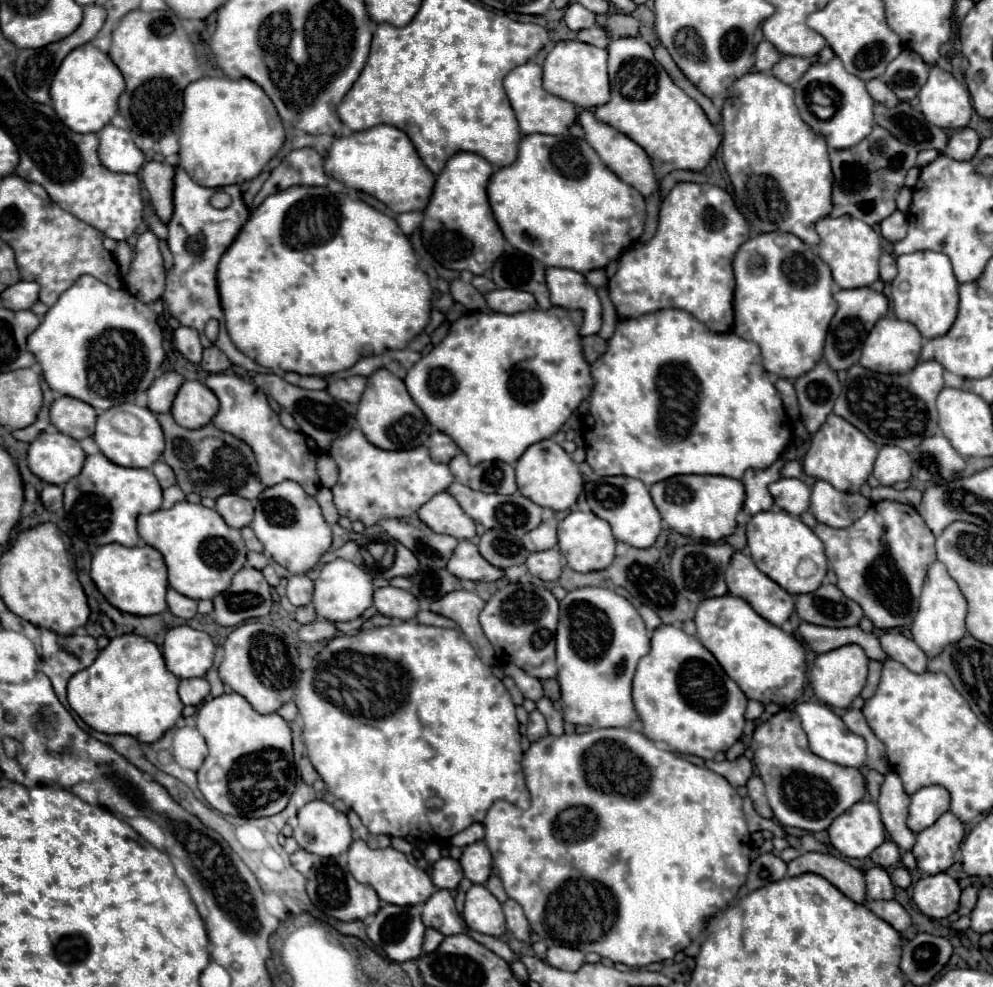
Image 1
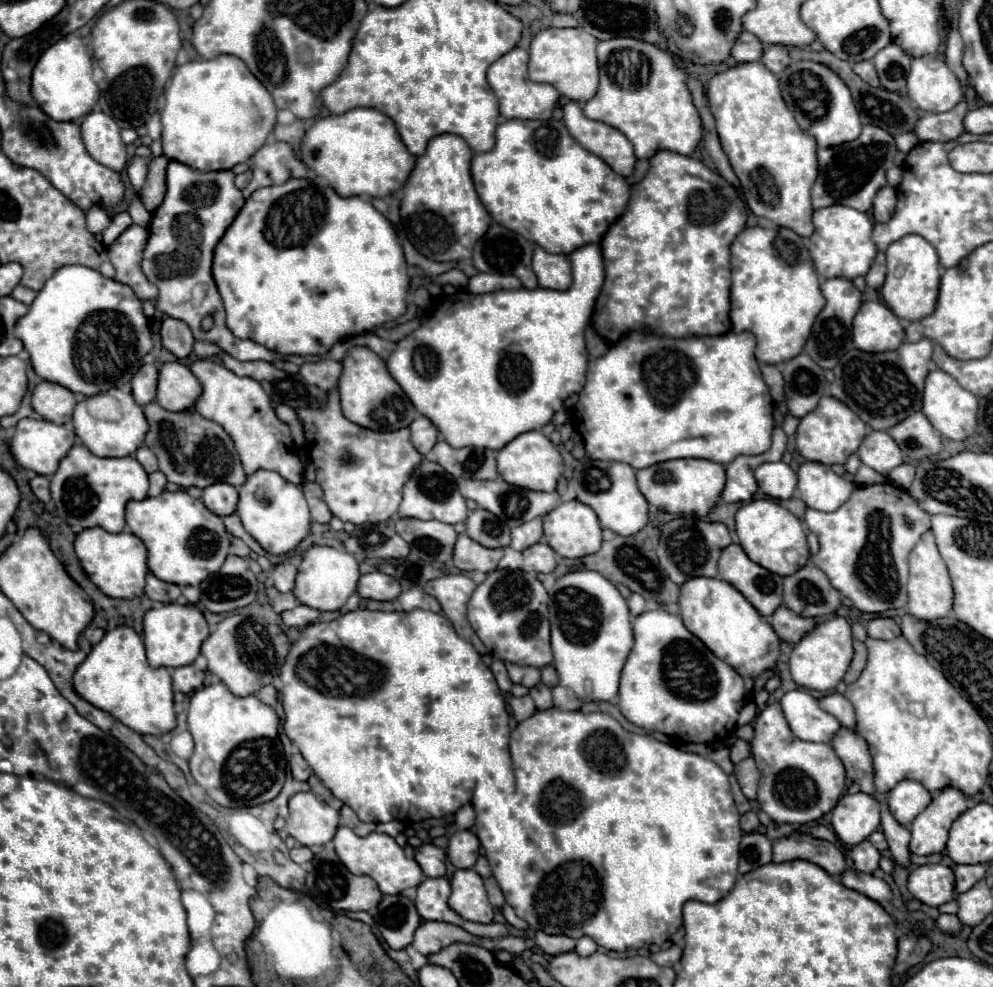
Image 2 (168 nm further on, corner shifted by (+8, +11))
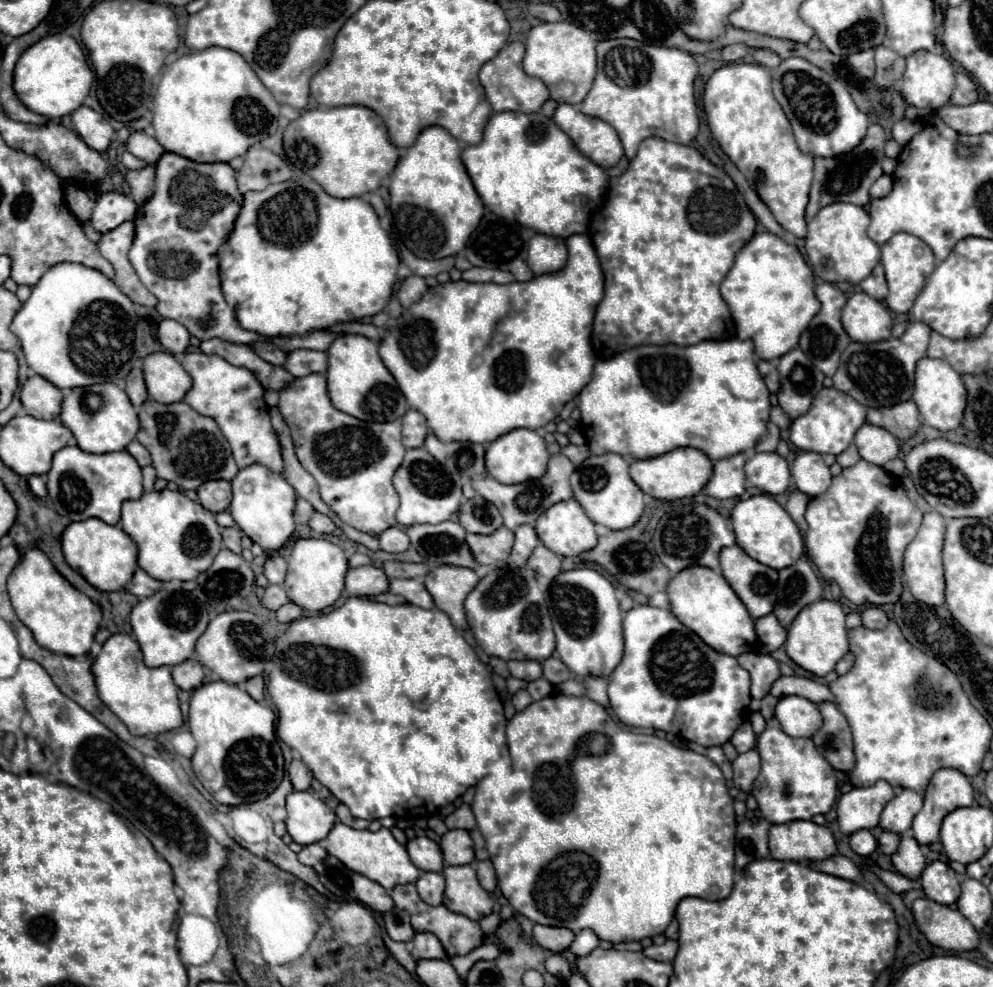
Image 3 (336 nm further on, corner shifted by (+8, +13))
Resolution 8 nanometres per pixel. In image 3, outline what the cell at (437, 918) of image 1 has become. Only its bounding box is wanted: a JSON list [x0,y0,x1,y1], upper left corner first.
[416,872,444,906]

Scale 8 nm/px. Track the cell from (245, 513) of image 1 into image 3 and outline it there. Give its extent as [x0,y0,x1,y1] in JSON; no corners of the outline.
[198,480,232,514]

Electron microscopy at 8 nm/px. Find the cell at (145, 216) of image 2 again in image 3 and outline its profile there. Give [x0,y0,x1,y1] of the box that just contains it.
[72,106,114,152]

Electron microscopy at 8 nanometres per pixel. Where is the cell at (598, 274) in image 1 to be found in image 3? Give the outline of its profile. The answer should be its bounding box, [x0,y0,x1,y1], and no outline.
[378,234,604,444]

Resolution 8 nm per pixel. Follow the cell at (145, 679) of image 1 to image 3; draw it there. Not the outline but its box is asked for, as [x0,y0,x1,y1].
[92,634,182,736]

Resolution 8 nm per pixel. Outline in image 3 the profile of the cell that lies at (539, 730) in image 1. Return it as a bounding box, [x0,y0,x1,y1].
[512,690,532,712]

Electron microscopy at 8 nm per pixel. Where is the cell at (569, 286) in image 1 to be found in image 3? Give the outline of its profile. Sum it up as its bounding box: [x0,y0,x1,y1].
[526,234,568,276]

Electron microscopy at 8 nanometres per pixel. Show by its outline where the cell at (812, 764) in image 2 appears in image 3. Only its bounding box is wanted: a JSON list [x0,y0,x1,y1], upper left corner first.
[752,718,836,824]

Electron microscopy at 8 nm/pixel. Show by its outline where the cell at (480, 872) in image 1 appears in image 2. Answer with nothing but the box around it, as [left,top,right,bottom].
[448,830,480,868]

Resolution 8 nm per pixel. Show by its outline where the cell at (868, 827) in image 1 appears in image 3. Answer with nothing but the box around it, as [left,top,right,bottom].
[838,780,896,836]

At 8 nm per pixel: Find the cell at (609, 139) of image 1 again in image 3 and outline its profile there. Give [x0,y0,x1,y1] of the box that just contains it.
[552,104,624,168]

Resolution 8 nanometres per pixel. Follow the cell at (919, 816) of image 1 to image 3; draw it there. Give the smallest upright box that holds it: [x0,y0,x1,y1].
[880,790,922,834]

